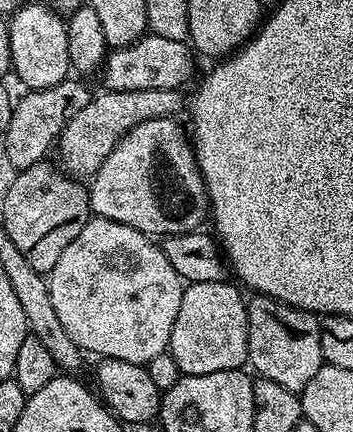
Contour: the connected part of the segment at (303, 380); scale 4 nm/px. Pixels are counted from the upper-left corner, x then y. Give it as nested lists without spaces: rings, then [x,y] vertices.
[[[254,296],[246,307],[248,320],[248,348],[246,356],[249,365],[254,365],[253,373],[259,378],[267,378],[280,388],[300,392],[320,372],[324,365],[322,356],[322,324],[319,315],[309,310],[297,310],[286,306],[274,298]]]

